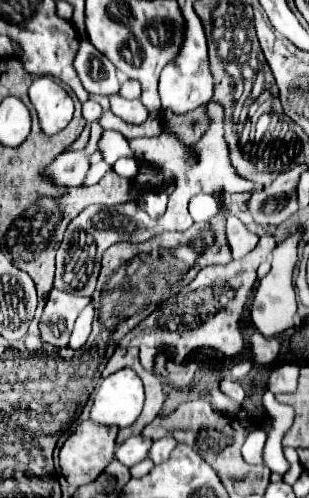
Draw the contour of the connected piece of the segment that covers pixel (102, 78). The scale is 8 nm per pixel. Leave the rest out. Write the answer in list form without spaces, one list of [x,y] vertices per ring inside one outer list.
[[[88,39],[80,41],[80,49],[74,57],[74,69],[88,93],[104,97],[118,93],[120,81],[116,67]]]

